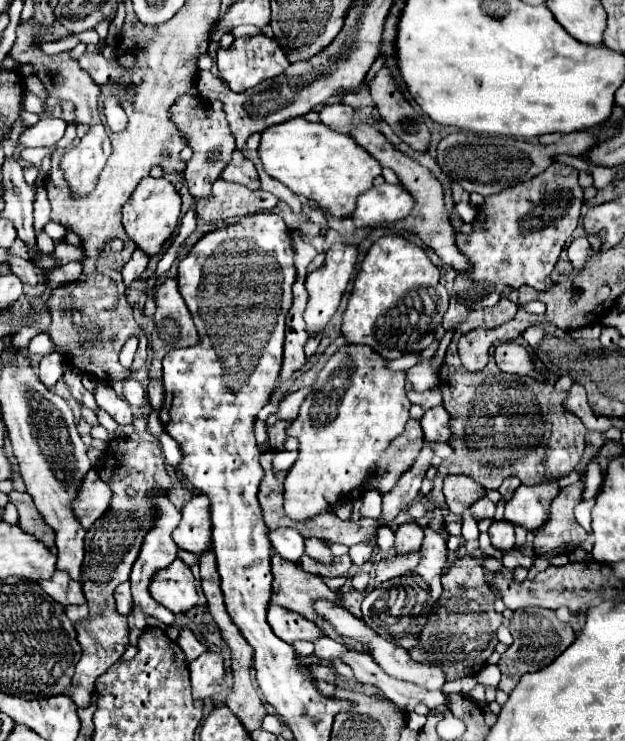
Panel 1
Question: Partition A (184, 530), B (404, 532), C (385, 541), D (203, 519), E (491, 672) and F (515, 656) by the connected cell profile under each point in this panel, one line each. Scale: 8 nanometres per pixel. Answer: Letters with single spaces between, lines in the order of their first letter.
A D
B
C
E
F

